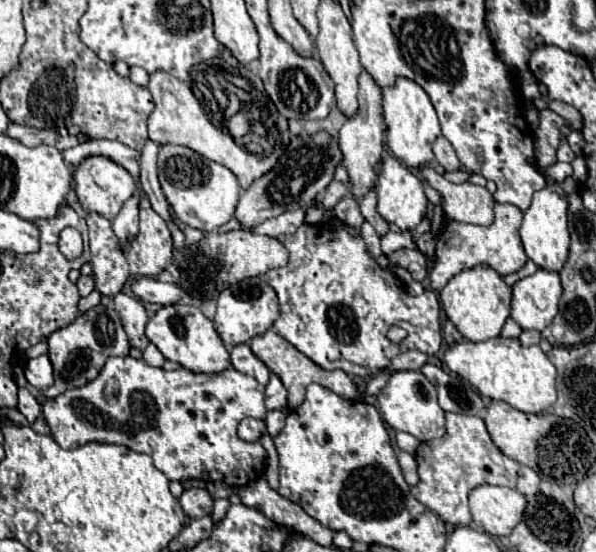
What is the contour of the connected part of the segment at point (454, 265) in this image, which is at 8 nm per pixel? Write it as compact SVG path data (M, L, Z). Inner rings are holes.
M495 203L495 221L489 227L453 221L453 227L447 229L447 233L443 233L437 239L435 263L433 263L433 269L429 271L431 289L441 291L453 275L465 269L473 269L475 265L487 265L495 269L499 275L509 275L509 273L519 271L527 261L527 255L523 251L521 237L519 237L521 221L523 221L523 213L517 207L499 205L499 203Z

